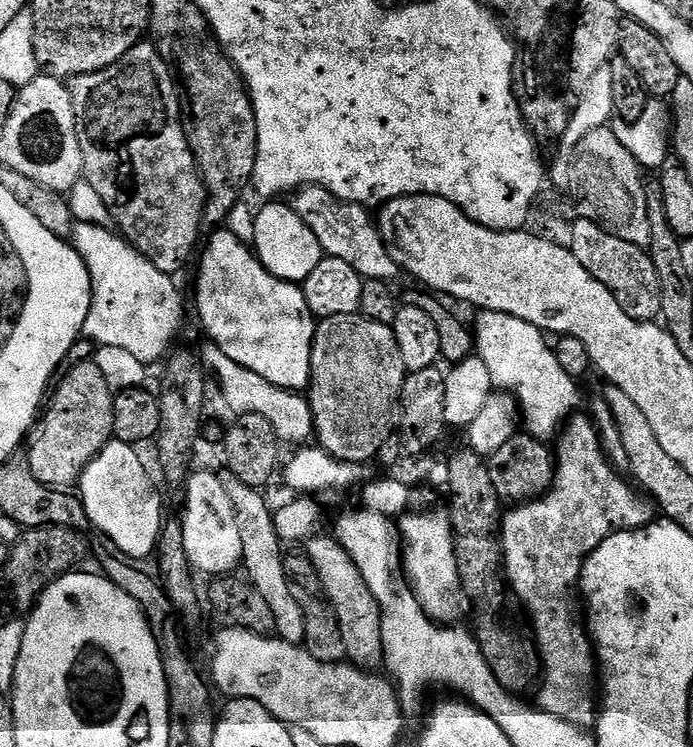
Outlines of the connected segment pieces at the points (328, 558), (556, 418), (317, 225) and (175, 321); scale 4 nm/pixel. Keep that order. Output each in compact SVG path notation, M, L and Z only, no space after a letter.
M316 534L307 541L306 555L314 562L323 599L334 610L338 626L342 626L342 646L344 655L356 668L364 672L379 673L384 668L384 647L382 646L382 614L362 570L354 566L350 554L341 546L335 535L320 536Z
M481 311L477 316L480 317L477 318L476 324L474 323L474 352L482 362L486 362L486 370L490 370L493 389L514 397L519 415L522 417L523 431L539 440L551 441L561 431L565 421L579 409L576 407L580 404L581 385L573 380L570 374L566 374L566 370L562 370L555 347L538 326L530 326L530 322L514 318L514 314Z
M309 186L301 188L291 197L290 203L293 210L314 230L314 238L322 246L325 257L337 256L342 262L350 262L354 270L365 280L395 281L396 275L401 275L402 269L394 262L388 253L388 248L380 236L380 229L367 207L363 204L351 204L339 200L330 190Z
M77 223L72 230L70 243L83 258L92 279L92 301L84 323L83 339L92 341L96 346L116 346L126 350L145 366L152 366L155 360L163 361L173 347L172 339L179 334L184 324L184 300L172 281L175 279L169 273L158 270L158 266L154 266L154 262L150 262L135 246L129 244L119 231L103 224Z

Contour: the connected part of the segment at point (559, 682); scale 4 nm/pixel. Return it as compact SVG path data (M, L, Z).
M573 415L563 425L555 441L556 477L552 479L551 488L540 499L509 507L503 513L500 544L504 547L504 575L507 587L511 595L515 599L517 596L521 606L528 611L528 616L532 619L532 632L536 635L534 644L538 649L542 669L538 680L538 707L540 711L549 712L554 718L560 718L562 722L568 722L575 728L592 730L595 729L598 719L598 661L594 655L590 633L582 619L581 609L580 612L576 609L580 571L584 568L584 559L598 545L606 542L606 538L619 532L645 528L653 523L654 504L627 479L624 481L620 477L623 475L610 463L604 447L600 444L600 433L597 432L596 425L587 415L580 415Z

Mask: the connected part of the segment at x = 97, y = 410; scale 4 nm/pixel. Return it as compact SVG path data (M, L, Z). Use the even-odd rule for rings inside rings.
M92 360L74 366L74 370L63 373L62 379L60 385L55 385L56 393L54 388L46 411L32 425L26 437L26 455L38 482L49 488L68 490L79 485L86 466L113 439L114 391Z

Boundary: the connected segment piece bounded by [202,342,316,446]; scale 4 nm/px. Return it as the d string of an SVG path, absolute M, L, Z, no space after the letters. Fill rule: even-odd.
M208 342L205 345L204 352L202 351L202 363L214 380L216 375L216 380L224 391L224 400L233 408L233 413L262 414L262 418L266 418L266 422L274 426L276 437L285 445L300 446L313 439L316 427L312 408L300 392L287 392L284 388L266 382L262 374L254 374L254 370L246 370L246 366L238 366L234 358L226 358L226 354L217 344Z

